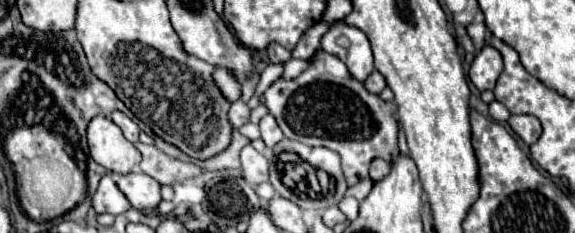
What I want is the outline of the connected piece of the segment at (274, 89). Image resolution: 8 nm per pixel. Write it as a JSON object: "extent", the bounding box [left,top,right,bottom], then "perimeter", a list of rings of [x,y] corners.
{"extent":[263,52,399,186],"perimeter":[[[319,52],[311,66],[295,80],[287,82],[279,78],[273,82],[265,90],[263,100],[287,138],[339,152],[349,186],[369,176],[369,162],[375,156],[391,162],[391,156],[399,150],[395,106],[367,92],[365,86],[349,74],[347,66],[327,52]]]}

